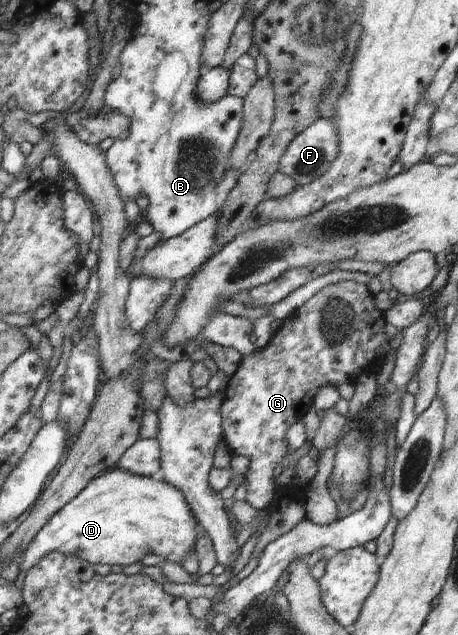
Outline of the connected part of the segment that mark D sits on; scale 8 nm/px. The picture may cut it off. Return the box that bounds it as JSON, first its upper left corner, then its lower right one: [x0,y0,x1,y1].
[18,468,200,573]

